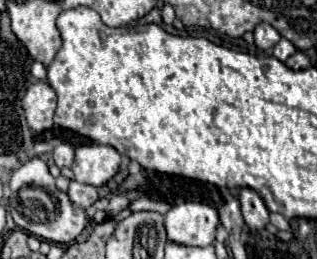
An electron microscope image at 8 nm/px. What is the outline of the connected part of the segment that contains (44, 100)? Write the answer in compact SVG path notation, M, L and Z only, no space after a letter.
M37 81L27 87L21 99L21 107L25 111L25 119L31 131L45 131L53 127L57 97L55 91L45 81Z

